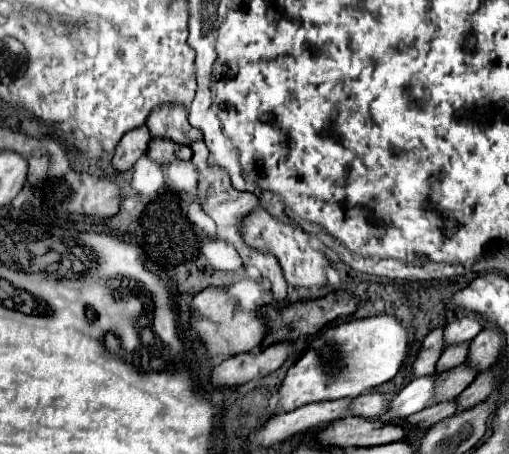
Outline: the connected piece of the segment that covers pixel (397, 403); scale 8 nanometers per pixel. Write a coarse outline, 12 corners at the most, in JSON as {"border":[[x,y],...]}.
{"border":[[412,379],[390,403],[388,417],[402,421],[432,403],[434,379]]}

